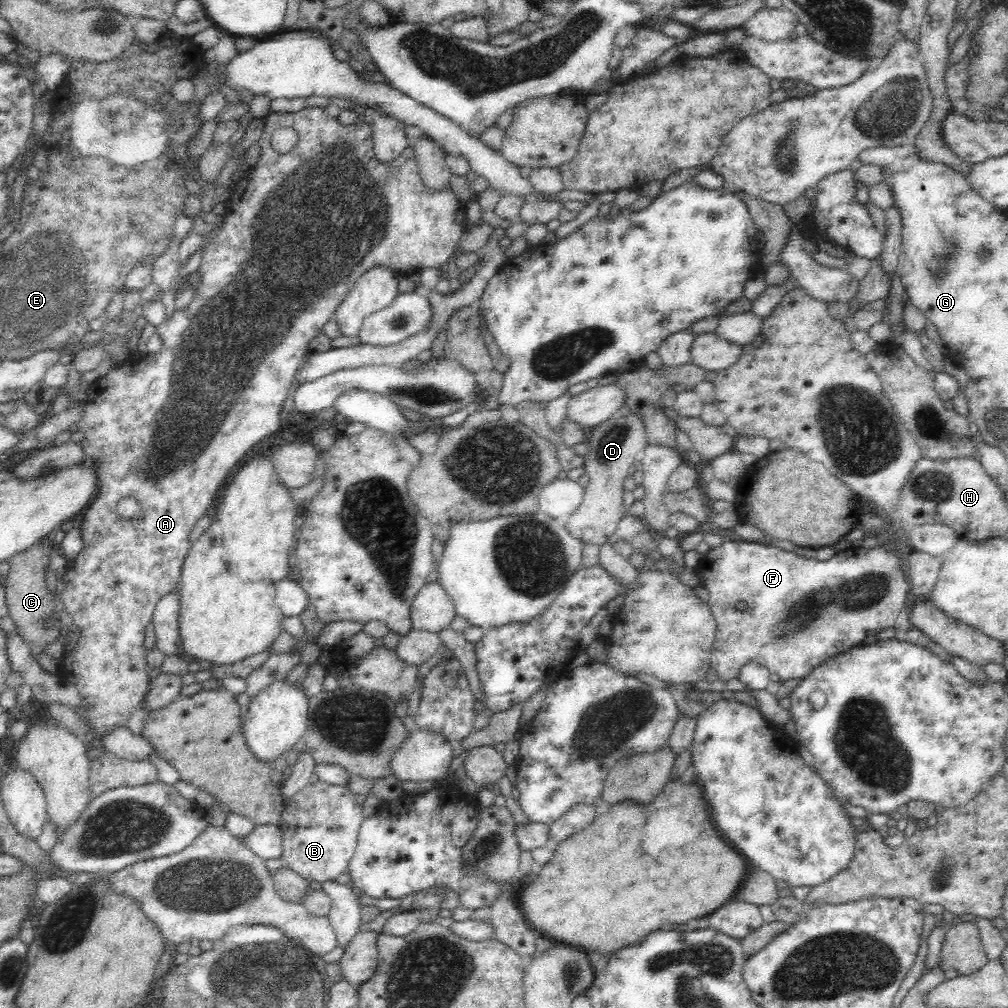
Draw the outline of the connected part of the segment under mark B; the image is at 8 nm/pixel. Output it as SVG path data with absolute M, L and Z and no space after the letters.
M309 783L288 802L282 813L279 828L283 839L283 864L309 882L342 879L348 873L349 860L355 853L365 820L362 809L362 803L346 785Z

